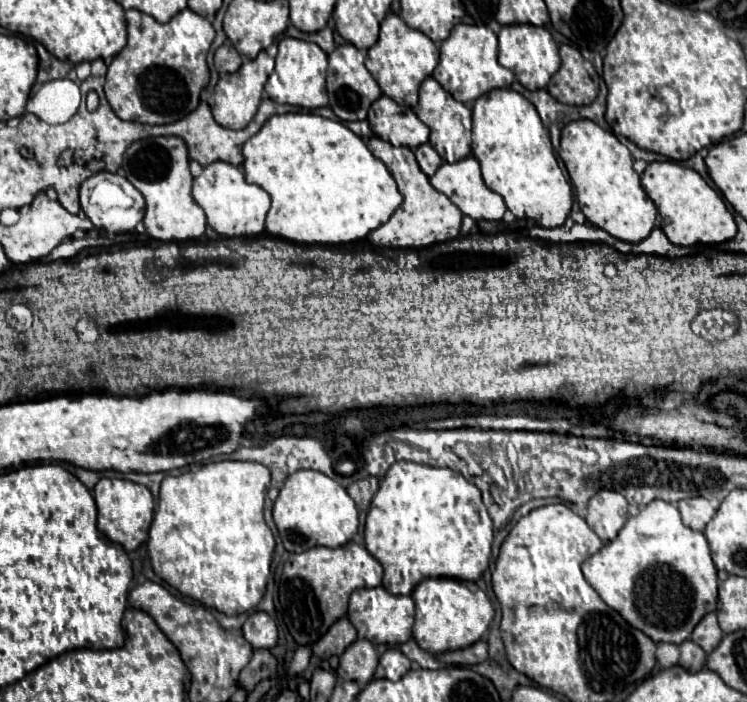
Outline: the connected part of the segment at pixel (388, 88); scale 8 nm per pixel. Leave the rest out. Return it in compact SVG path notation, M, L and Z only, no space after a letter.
M387 14L385 20L381 22L377 44L369 48L365 66L369 68L371 76L377 80L385 96L403 106L415 108L419 86L427 76L431 76L437 62L439 62L439 50L423 32L409 28L397 14Z

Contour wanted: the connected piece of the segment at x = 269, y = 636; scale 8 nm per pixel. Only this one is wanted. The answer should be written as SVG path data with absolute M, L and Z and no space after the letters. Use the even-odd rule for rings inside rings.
M253 612L243 624L243 634L253 648L273 648L277 644L277 626L267 612Z

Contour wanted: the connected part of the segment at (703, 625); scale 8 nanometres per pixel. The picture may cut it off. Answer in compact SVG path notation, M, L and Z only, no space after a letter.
M709 612L709 614L697 624L697 628L695 628L693 634L691 634L691 640L693 640L695 644L699 644L707 654L709 654L711 650L715 650L715 646L721 642L721 638L723 638L723 632L721 632L721 628L719 628L717 614L715 614L715 612Z

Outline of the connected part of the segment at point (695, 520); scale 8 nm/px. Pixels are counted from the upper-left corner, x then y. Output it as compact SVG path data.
M689 498L689 500L679 500L677 504L683 524L693 528L693 530L703 530L711 516L715 514L715 508L709 504L705 498Z

